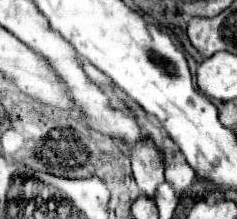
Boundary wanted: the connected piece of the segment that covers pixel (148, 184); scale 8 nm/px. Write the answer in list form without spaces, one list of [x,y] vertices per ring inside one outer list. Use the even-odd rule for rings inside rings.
[[[147,138],[145,142],[139,142],[137,146],[131,146],[127,150],[127,156],[131,160],[133,176],[137,180],[137,186],[141,190],[141,194],[147,196],[147,198],[155,198],[157,186],[161,182],[165,182],[161,152]]]

